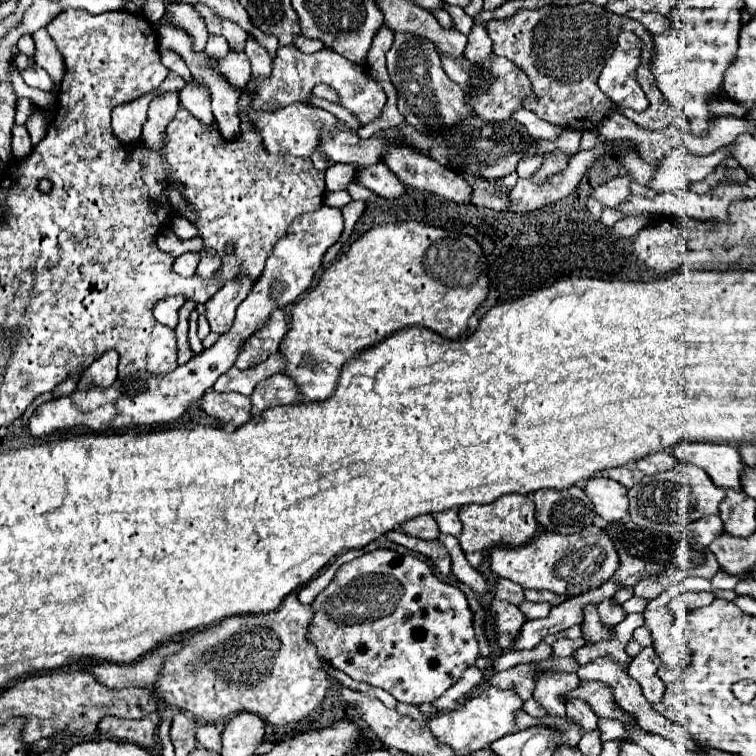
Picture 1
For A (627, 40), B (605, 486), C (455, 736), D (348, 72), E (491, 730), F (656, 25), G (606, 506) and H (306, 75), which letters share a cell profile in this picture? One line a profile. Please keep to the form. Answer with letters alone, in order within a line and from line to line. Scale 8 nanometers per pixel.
A
B G
C E
D H
F

